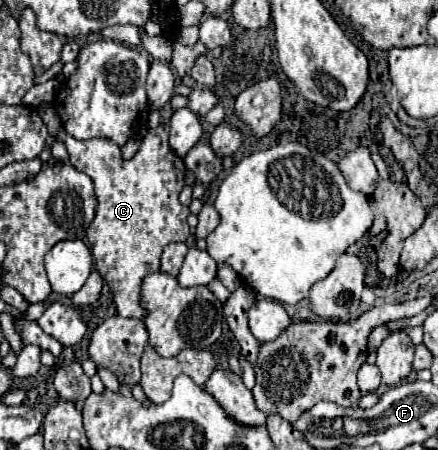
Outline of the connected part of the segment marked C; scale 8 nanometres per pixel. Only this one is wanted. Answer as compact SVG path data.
M53 106L37 110L49 132L57 134L67 146L71 164L81 168L95 184L95 220L87 228L95 270L111 288L119 316L143 320L147 316L147 310L141 306L143 278L161 268L161 254L167 244L185 242L191 234L187 224L189 208L179 202L179 194L185 186L185 164L169 146L169 124L149 130L133 160L123 160L121 148L107 138L75 140L63 132Z

